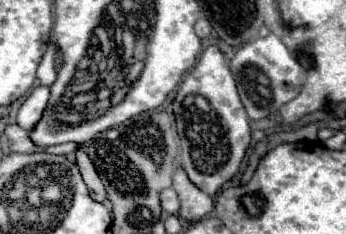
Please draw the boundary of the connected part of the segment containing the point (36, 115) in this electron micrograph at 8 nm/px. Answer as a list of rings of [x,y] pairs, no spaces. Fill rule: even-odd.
[[[36,87],[28,99],[24,101],[24,105],[20,107],[18,111],[18,117],[16,117],[16,123],[26,129],[26,131],[32,131],[36,127],[36,123],[42,119],[42,113],[46,109],[46,103],[48,103],[48,95],[50,95],[50,89],[48,87]]]

